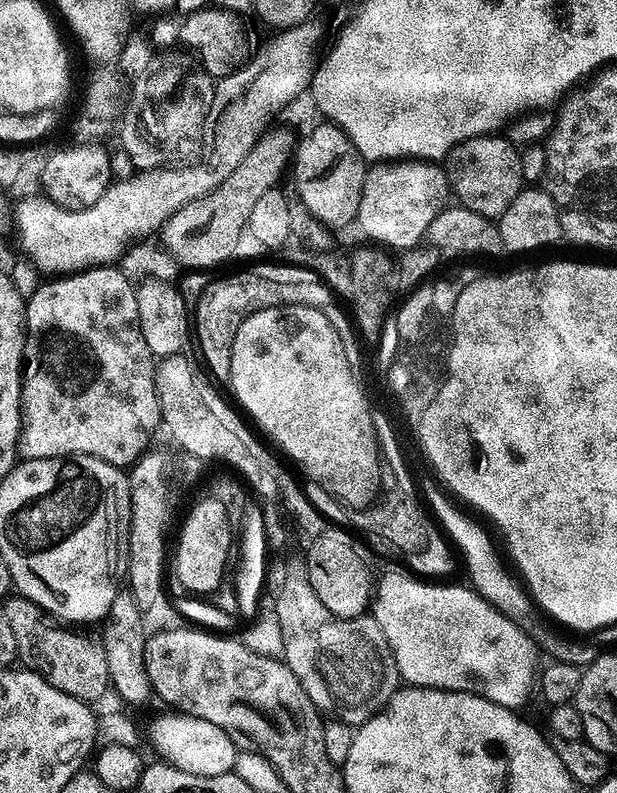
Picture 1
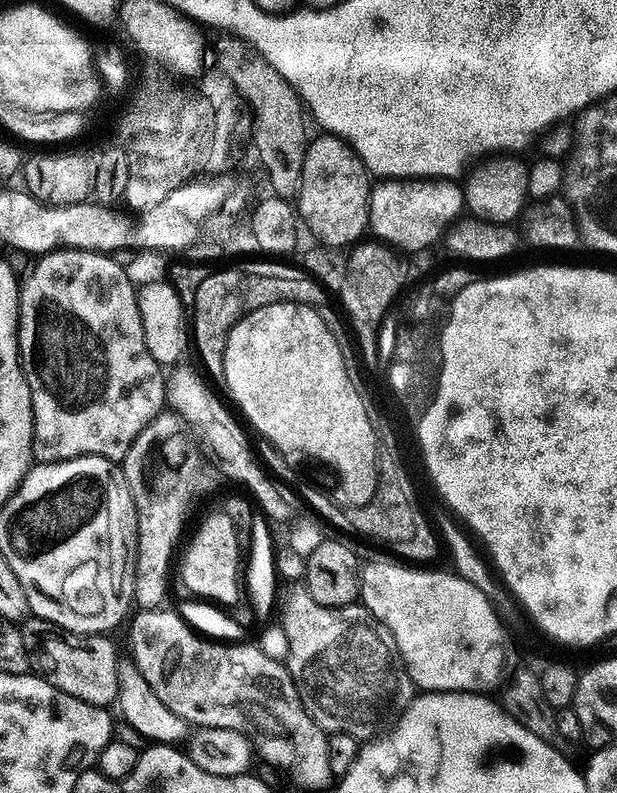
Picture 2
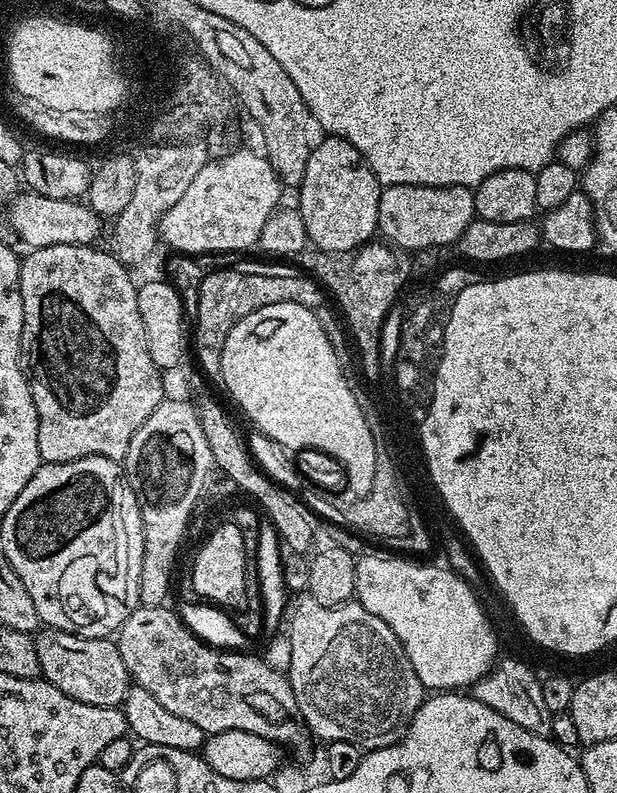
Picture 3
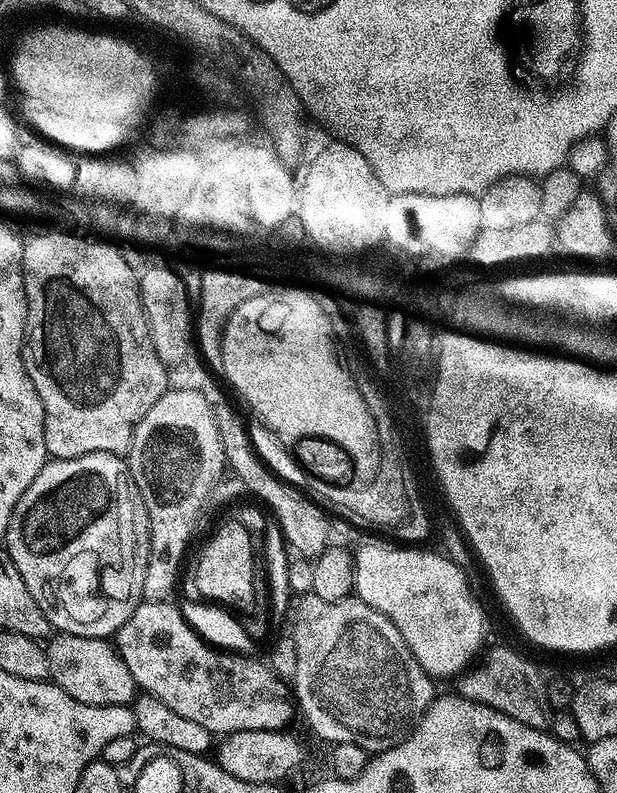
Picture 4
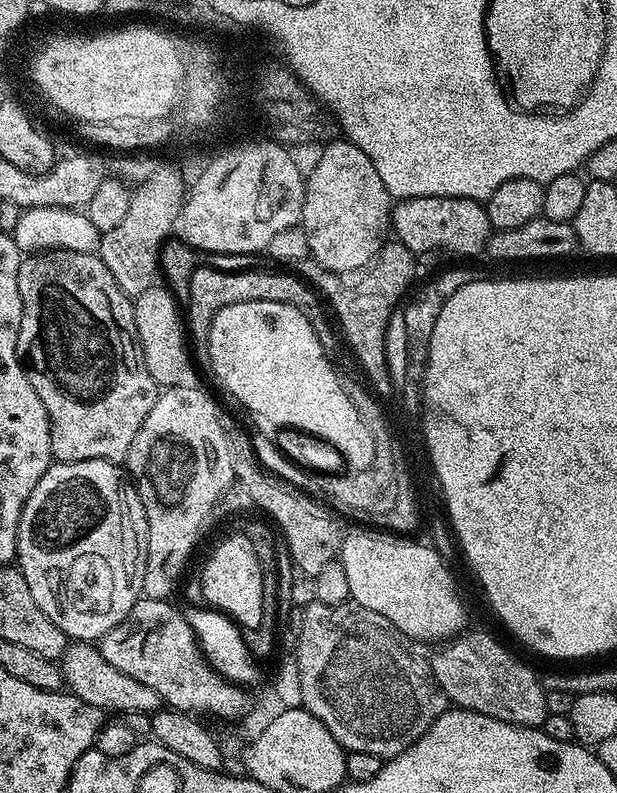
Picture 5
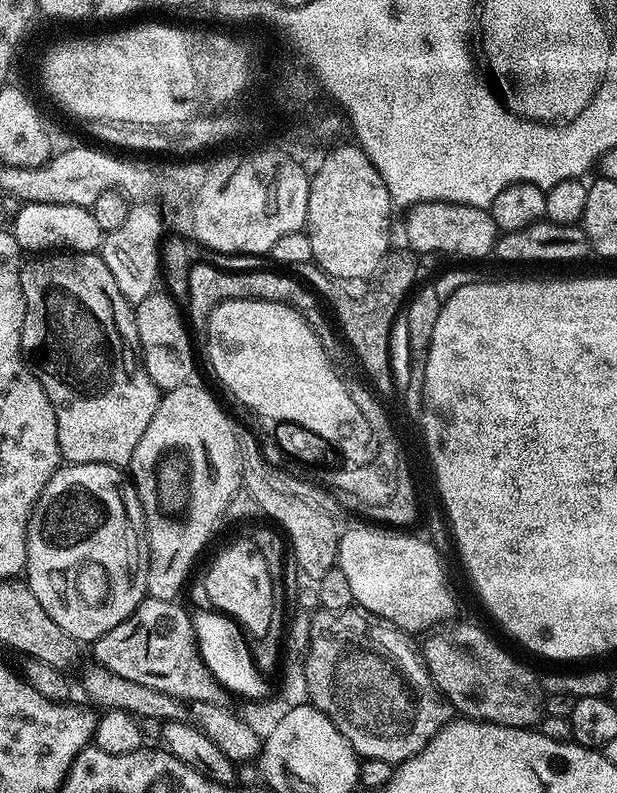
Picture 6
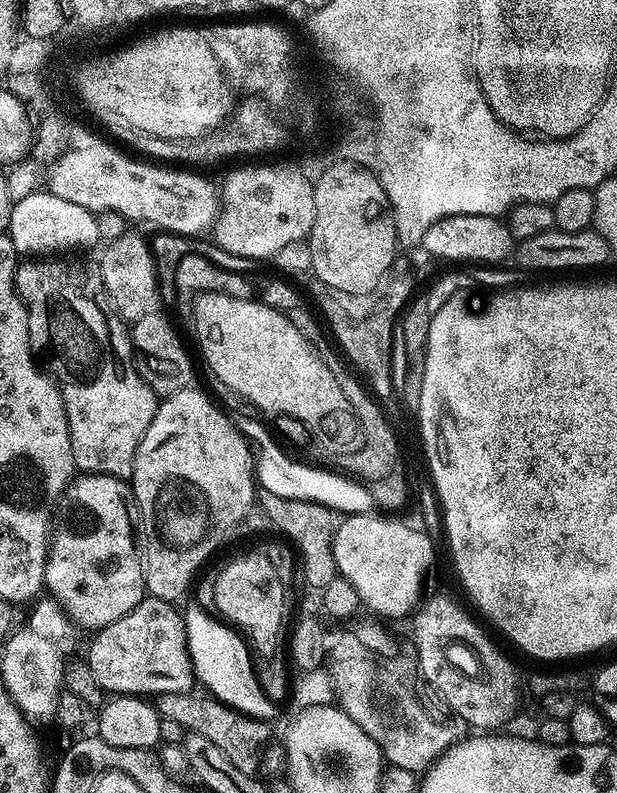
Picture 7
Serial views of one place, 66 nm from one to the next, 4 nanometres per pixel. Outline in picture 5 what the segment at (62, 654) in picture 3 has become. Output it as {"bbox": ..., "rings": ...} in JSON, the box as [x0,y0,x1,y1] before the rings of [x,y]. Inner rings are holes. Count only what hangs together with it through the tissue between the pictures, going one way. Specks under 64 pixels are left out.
{"bbox":[58,642,162,714],"rings":[[[92,642],[69,643],[63,656],[58,660],[60,672],[64,676],[67,691],[76,696],[82,702],[103,710],[108,714],[135,714],[138,712],[159,712],[162,708],[160,695],[150,686],[138,682],[138,678],[130,678],[118,666],[110,666],[106,658],[102,658],[99,647]]]}

